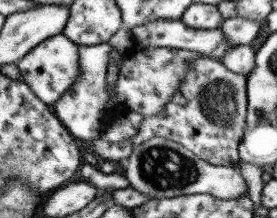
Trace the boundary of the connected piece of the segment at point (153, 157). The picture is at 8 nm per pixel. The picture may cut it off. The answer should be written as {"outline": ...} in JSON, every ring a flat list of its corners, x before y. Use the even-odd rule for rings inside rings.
{"outline":[[159,137,147,140,134,148,126,159,124,177,129,181,129,188,148,194,153,199,209,194,223,200,248,192,248,185,238,167,215,166,172,140]]}

